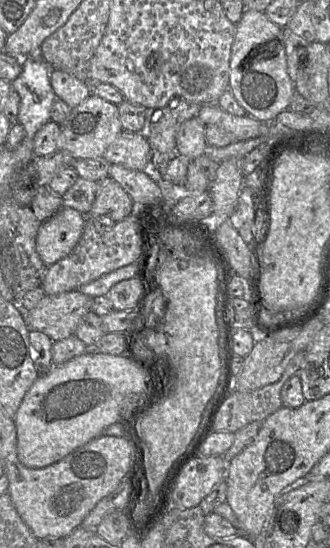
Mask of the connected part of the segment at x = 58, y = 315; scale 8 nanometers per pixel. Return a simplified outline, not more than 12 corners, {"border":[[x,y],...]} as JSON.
{"border":[[46,295],[24,314],[30,330],[55,342],[75,335],[92,297]]}

